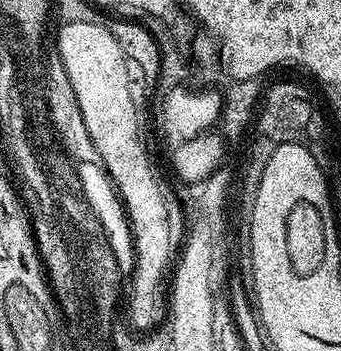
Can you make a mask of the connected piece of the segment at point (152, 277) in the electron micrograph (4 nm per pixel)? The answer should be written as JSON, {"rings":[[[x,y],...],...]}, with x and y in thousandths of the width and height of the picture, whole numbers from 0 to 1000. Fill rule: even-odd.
{"rings":[[[302,63],[194,68],[182,83],[176,128],[179,168],[226,271],[264,402],[276,407],[302,484],[317,484],[314,507],[352,558],[384,647],[396,752],[381,783],[387,855],[375,863],[370,897],[384,929],[402,946],[422,949],[460,929],[457,895],[469,886],[469,815],[481,806],[481,769],[493,746],[499,761],[510,738],[499,709],[496,624],[487,621],[484,536],[469,533],[457,513],[434,430],[411,399],[416,339],[393,311],[393,288],[381,288],[364,154],[314,74]]]}

